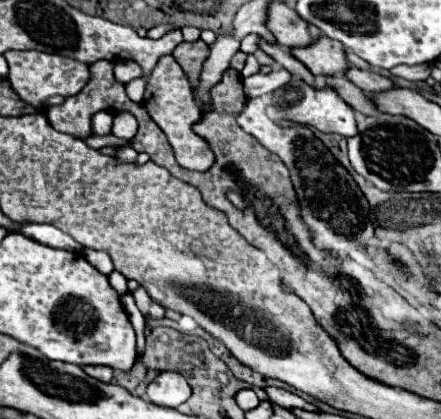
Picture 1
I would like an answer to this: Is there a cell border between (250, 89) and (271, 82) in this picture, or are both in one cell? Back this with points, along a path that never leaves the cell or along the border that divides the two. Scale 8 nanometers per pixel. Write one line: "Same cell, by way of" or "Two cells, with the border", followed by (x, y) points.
Same cell, by way of (262, 91)

